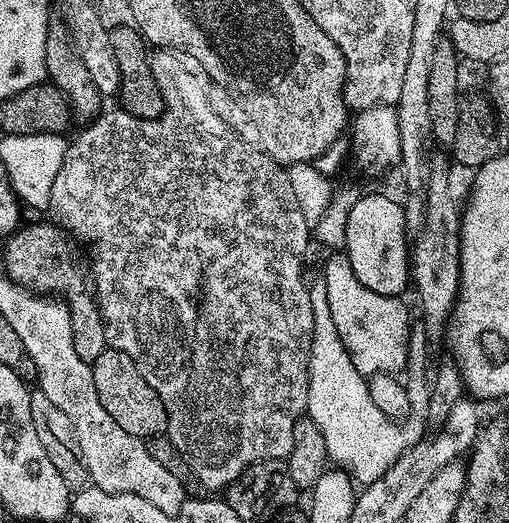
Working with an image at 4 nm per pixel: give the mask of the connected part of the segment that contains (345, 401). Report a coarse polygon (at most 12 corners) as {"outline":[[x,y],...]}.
{"outline":[[321,274],[307,416],[364,486],[426,435],[430,377],[410,359],[409,414],[393,420],[335,330]]}

